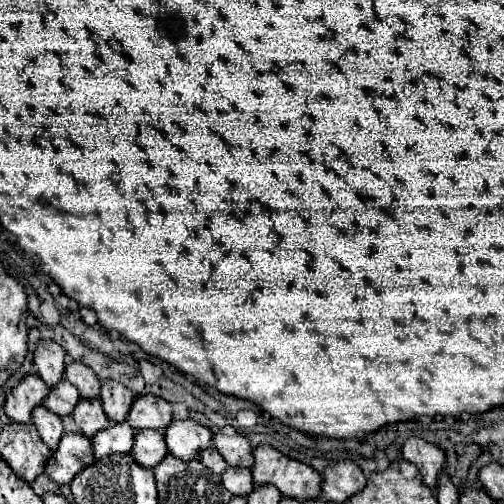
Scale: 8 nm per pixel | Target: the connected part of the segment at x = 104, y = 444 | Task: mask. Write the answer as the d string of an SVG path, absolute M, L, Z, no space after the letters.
M118 422L118 424L110 424L108 428L100 430L94 438L92 438L92 448L94 448L94 456L96 460L122 452L128 454L132 450L134 444L134 428L130 428L128 422Z

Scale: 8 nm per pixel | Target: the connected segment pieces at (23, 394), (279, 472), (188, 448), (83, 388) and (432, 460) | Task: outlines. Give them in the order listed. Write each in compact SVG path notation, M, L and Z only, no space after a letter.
M28 374L6 396L4 410L12 422L30 422L32 408L42 404L46 394L48 386L38 378L38 374Z
M268 444L254 448L252 478L254 484L274 484L284 496L302 502L320 496L322 476L308 464L292 460Z
M190 418L172 420L172 424L164 428L164 436L170 454L184 460L198 458L198 454L212 444L212 430Z
M68 362L64 370L64 378L72 382L82 398L96 398L100 394L100 382L96 374L82 362Z
M412 436L412 438L408 438L404 442L402 456L408 462L412 462L412 464L418 466L418 470L424 476L426 486L430 486L430 488L436 486L438 472L444 468L444 458L446 458L444 452L438 446L426 442L426 440L418 438L418 436Z

